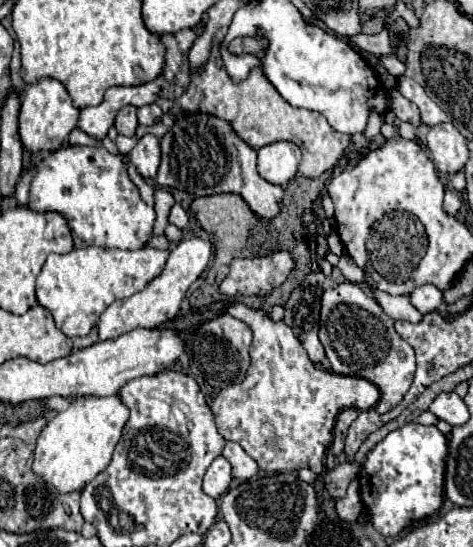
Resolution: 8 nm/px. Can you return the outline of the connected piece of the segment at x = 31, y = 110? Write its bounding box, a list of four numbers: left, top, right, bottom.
[19,78,79,152]

